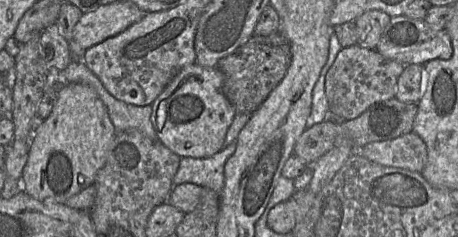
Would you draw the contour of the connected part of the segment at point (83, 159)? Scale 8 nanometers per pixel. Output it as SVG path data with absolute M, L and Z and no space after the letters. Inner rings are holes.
M76 82L57 84L57 97L52 112L34 131L29 147L22 174L25 191L40 201L66 204L71 197L94 184L97 173L106 162L114 135L115 129L107 108L92 87Z

